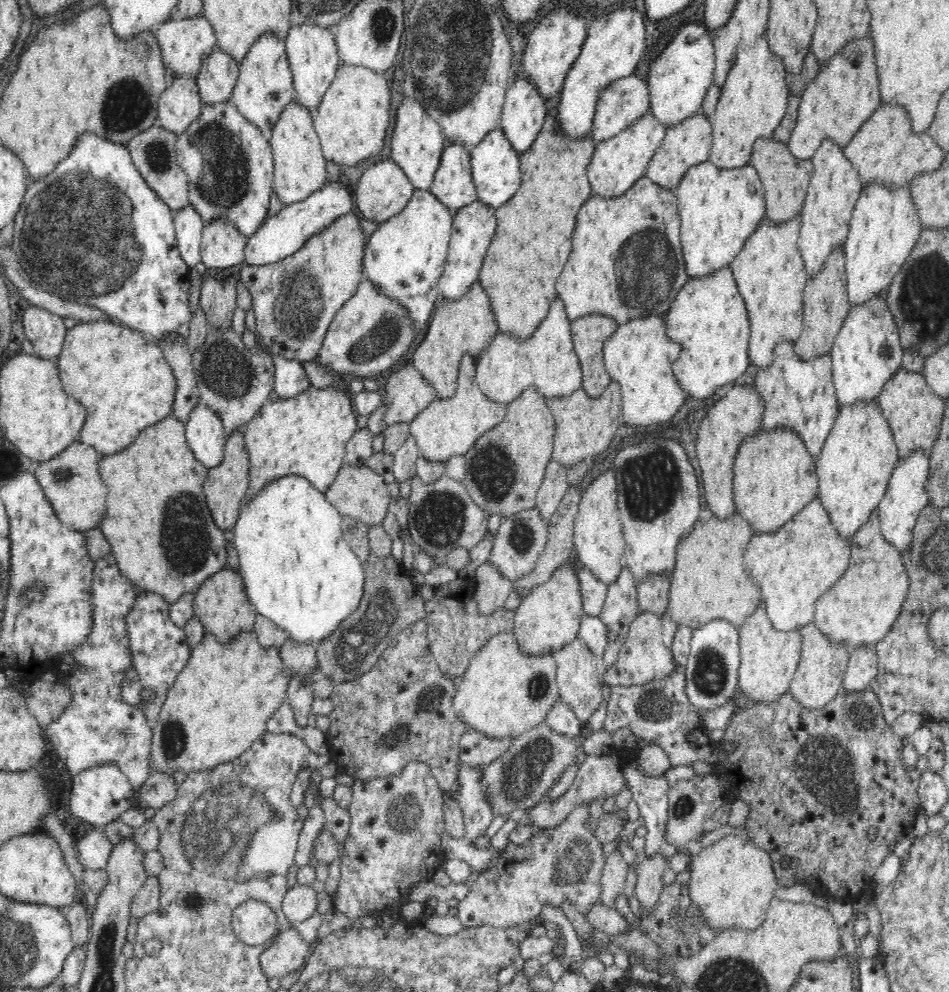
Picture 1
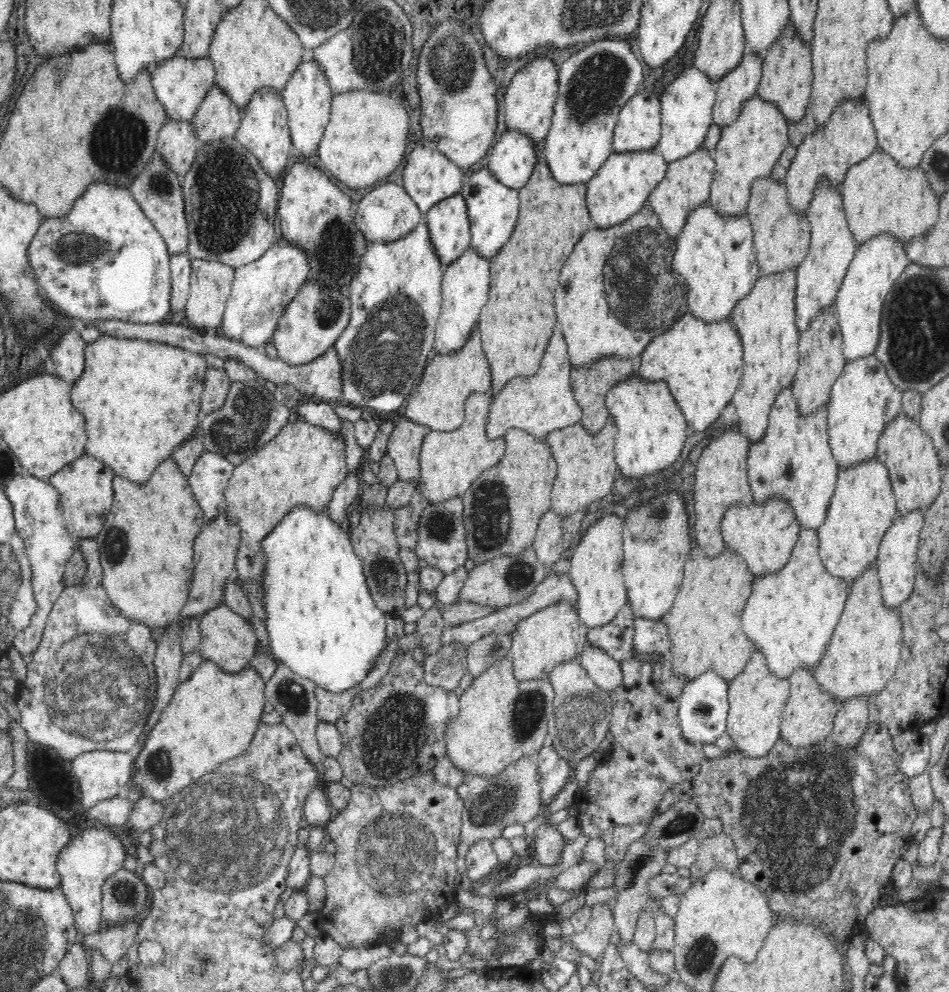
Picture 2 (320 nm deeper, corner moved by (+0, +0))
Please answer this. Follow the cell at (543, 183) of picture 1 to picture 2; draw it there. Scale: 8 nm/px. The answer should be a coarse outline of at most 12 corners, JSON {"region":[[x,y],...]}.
{"region":[[544,156],[490,262],[478,320],[498,394],[534,376],[560,270],[590,222],[586,184]]}

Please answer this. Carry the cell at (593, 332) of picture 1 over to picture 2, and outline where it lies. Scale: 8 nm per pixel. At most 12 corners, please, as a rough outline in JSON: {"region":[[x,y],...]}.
{"region":[[604,357],[573,368],[581,426],[600,432],[608,390],[632,376],[632,361]]}

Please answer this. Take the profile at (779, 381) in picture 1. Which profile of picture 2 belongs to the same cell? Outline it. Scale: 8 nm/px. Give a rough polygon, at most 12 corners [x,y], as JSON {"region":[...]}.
{"region":[[791,387],[751,443],[753,502],[787,500],[801,528],[826,520],[839,470],[826,404]]}

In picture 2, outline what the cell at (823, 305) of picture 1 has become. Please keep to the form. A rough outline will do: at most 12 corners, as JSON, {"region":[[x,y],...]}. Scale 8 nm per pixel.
{"region":[[834,305],[799,332],[800,414],[829,404],[847,362]]}

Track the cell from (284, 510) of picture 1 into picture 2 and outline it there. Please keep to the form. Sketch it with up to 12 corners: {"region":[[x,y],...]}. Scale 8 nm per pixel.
{"region":[[305,504],[260,542],[270,654],[360,685],[386,616],[350,532]]}

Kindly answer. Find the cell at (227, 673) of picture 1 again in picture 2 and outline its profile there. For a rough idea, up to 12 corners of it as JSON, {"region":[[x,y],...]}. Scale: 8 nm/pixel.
{"region":[[203,660],[138,749],[158,802],[248,748],[265,711],[251,665]]}

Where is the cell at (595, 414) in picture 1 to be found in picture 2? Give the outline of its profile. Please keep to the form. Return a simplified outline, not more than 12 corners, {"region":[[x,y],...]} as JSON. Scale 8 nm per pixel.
{"region":[[609,416],[546,437],[557,462],[551,508],[560,517],[610,494],[620,472]]}

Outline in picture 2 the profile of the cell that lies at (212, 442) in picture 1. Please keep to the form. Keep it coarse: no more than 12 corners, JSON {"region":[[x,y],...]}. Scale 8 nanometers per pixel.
{"region":[[205,450],[188,479],[205,522],[225,506],[234,467]]}

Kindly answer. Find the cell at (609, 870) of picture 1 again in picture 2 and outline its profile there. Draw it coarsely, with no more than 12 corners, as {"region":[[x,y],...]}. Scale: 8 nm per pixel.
{"region":[[608,903],[591,906],[586,928],[570,940],[599,961],[615,929]]}

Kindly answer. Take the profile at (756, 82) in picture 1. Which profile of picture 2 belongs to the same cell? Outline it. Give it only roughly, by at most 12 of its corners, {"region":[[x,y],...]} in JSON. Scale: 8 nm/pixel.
{"region":[[757,94],[721,128],[708,200],[746,214],[752,183],[788,145],[787,119]]}

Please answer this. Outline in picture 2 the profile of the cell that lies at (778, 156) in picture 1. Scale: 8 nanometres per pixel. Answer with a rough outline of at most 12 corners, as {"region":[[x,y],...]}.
{"region":[[756,178],[747,218],[762,275],[797,270],[808,255],[807,214],[784,180]]}

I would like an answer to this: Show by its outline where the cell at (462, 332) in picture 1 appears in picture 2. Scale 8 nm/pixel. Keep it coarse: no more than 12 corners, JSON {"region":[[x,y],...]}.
{"region":[[478,326],[460,351],[433,353],[405,418],[431,431],[464,422],[465,402],[489,392]]}

